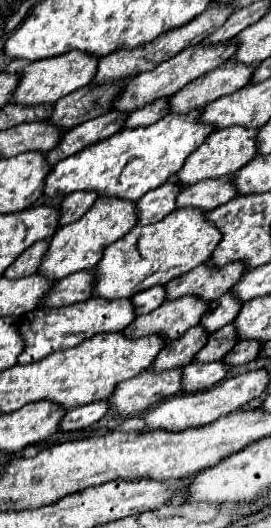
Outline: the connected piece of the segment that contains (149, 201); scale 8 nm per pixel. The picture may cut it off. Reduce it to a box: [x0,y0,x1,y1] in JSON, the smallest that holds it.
[137,182,181,226]

